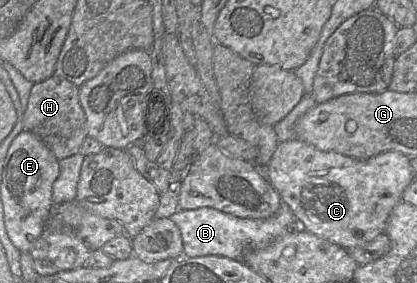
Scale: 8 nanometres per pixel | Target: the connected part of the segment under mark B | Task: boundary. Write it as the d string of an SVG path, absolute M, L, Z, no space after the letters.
M283 201L279 211L266 219L240 218L211 207L179 209L170 219L180 229L185 257L215 255L240 261L244 261L248 251L263 249L299 226L292 210Z

